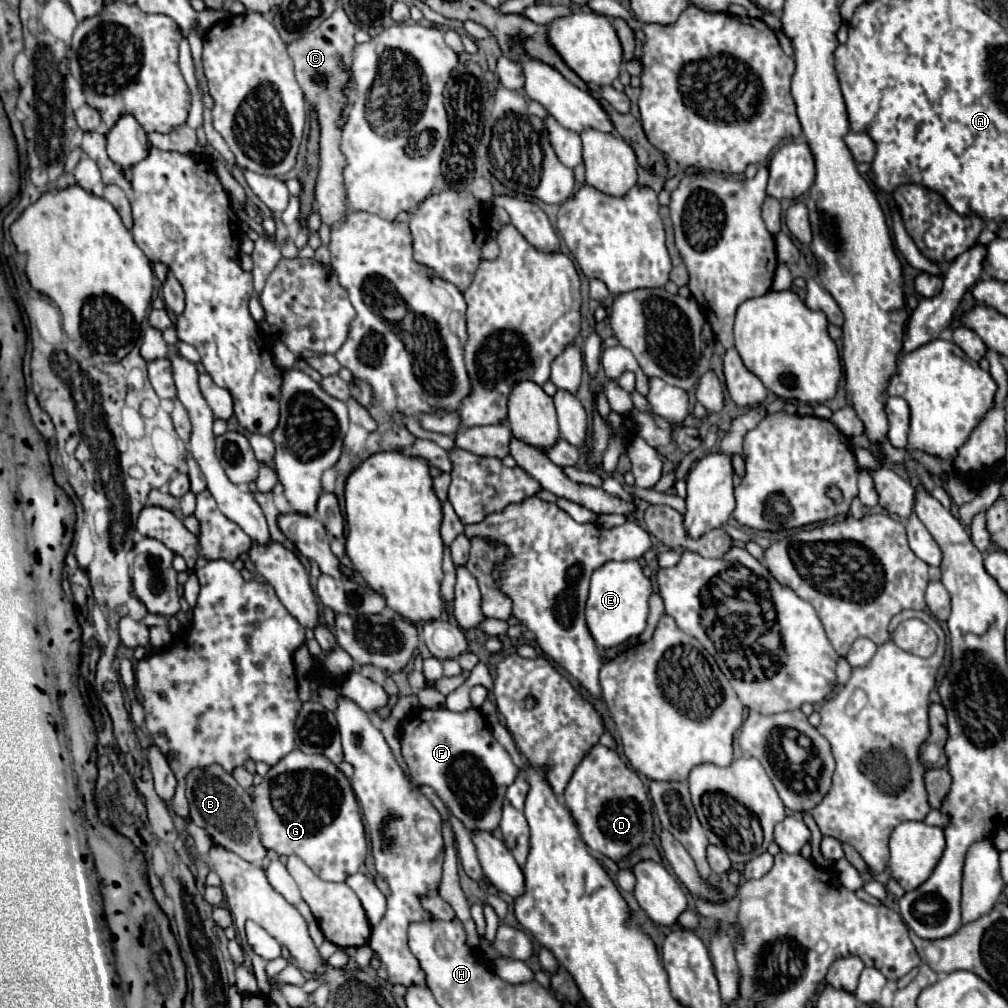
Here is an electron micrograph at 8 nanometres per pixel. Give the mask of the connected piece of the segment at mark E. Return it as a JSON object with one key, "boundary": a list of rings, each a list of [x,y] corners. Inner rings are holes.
{"boundary":[[[636,560],[606,562],[592,574],[590,596],[586,602],[586,624],[598,646],[604,650],[622,644],[628,638],[640,636],[648,618],[648,594],[652,592],[650,580],[642,574]]]}

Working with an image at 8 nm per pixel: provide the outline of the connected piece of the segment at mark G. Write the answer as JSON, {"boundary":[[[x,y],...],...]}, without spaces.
{"boundary":[[[292,750],[254,788],[254,818],[262,844],[278,854],[296,854],[322,880],[344,882],[366,860],[368,842],[350,780],[326,756]]]}

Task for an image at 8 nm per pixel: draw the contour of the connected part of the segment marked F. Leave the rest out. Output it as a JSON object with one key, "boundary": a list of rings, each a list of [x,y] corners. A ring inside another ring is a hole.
{"boundary":[[[422,708],[408,722],[402,722],[400,746],[414,782],[432,786],[468,830],[494,830],[500,824],[504,794],[518,776],[518,768],[492,736],[478,708],[464,712]]]}

